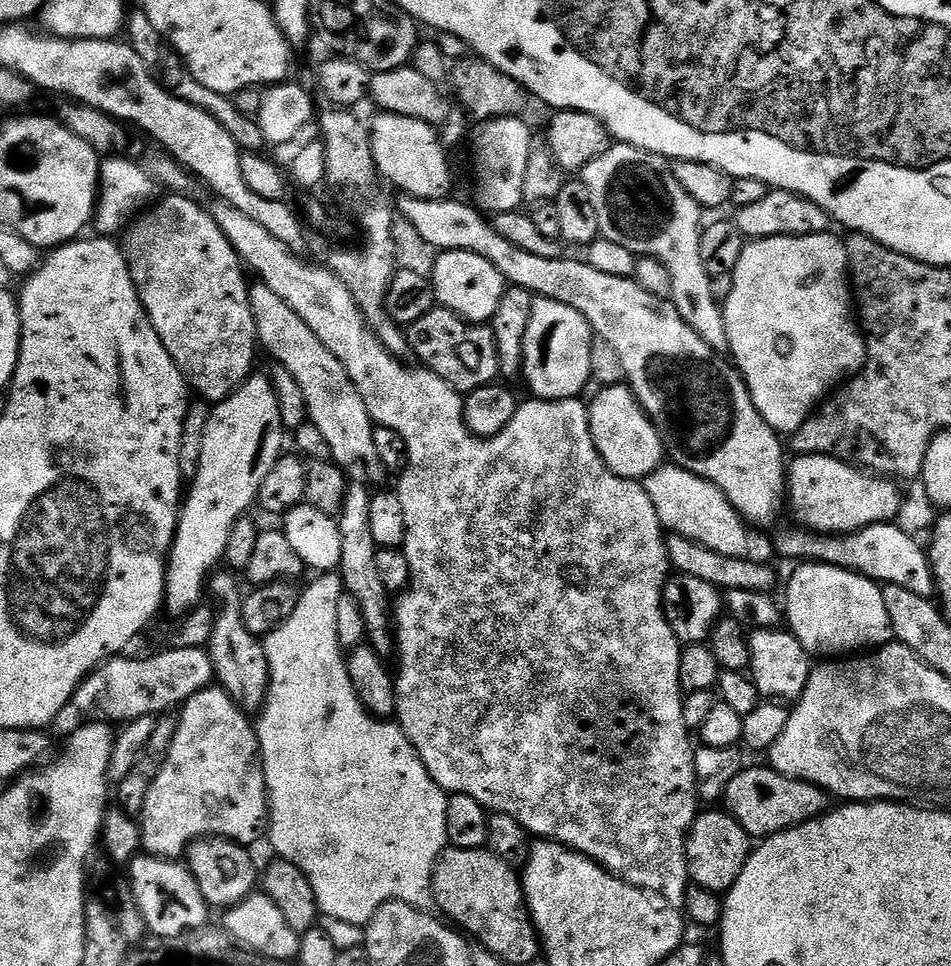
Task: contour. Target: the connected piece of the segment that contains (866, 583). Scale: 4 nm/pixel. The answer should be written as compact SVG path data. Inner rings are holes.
M804 562L797 568L800 569L788 580L788 597L782 600L782 604L786 609L787 627L792 635L798 638L809 657L848 658L865 650L875 650L893 639L894 633L886 610L884 591L877 581L868 580L859 572L829 564Z

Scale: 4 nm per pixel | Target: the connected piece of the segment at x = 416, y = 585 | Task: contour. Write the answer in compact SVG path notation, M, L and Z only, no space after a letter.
M216 202L216 205L211 205L210 211L212 217L218 222L222 234L226 234L230 246L234 246L234 250L240 255L241 261L249 269L252 267L260 275L257 276L259 283L270 286L270 290L274 290L274 294L278 294L278 298L282 298L282 302L286 302L286 306L290 306L290 310L294 310L294 314L298 314L298 318L302 318L302 322L306 322L306 326L310 326L310 330L314 330L314 334L318 334L322 346L326 346L326 350L330 350L330 354L334 354L334 358L338 358L338 362L342 362L346 374L350 374L354 386L358 386L358 394L362 394L362 402L366 402L366 410L372 416L373 425L389 428L398 434L402 434L402 442L406 442L408 465L404 472L399 473L398 480L400 480L400 485L395 491L398 494L398 498L402 498L402 510L406 514L406 538L404 539L402 551L406 554L406 562L410 562L410 578L408 579L406 591L397 599L401 600L395 601L394 604L394 652L397 657L400 655L400 672L398 668L394 676L396 682L395 719L406 734L406 738L414 746L417 756L426 766L432 781L445 794L457 792L458 794L470 794L470 798L478 798L480 805L488 809L489 813L501 812L502 814L510 814L510 818L517 820L533 837L541 840L553 840L556 844L565 844L567 848L572 848L576 852L590 857L596 864L601 864L607 872L614 873L620 880L625 880L636 888L643 888L645 892L655 894L667 904L673 906L683 905L690 887L688 859L684 857L684 847L688 845L688 832L692 829L692 823L696 821L698 815L698 807L696 808L696 804L698 805L696 748L694 747L694 740L692 744L691 738L688 737L691 736L690 730L682 718L682 706L684 705L685 697L685 693L680 691L680 653L682 645L674 634L674 630L664 613L664 586L667 584L670 575L666 530L660 524L658 510L654 510L654 502L650 502L650 494L646 494L643 483L622 478L618 474L614 474L614 470L610 470L606 466L602 454L598 454L598 450L594 446L594 438L590 430L590 418L588 417L589 405L585 404L580 398L574 400L528 398L525 404L523 401L517 407L514 418L510 422L510 426L506 426L506 430L502 430L497 436L491 436L488 440L482 440L480 437L475 436L464 421L464 396L457 392L454 386L450 386L450 382L438 378L430 369L423 366L408 368L412 366L388 353L386 346L382 346L382 342L378 342L378 338L366 326L366 322L362 318L362 314L358 310L350 290L346 290L346 286L342 286L342 282L338 282L338 278L328 267L320 265L319 268L316 264L307 264L303 260L305 258L303 255L290 251L285 244L278 242L278 238L274 238L274 234L270 234L270 230L265 230L262 226L258 226L258 222L253 222L250 218L246 218L242 214L242 210L234 210L234 206Z

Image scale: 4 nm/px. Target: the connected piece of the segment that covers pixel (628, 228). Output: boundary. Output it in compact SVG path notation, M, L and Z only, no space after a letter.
M623 142L613 143L611 148L602 154L602 158L594 158L584 167L582 179L586 190L590 190L590 202L594 202L594 214L598 214L600 236L610 242L618 242L618 246L626 246L637 258L661 260L670 270L672 283L672 304L682 314L682 318L710 346L721 354L728 352L726 338L726 322L721 301L714 298L712 277L708 275L706 266L702 266L702 250L700 249L700 234L702 209L699 204L682 190L682 186L674 178L669 161L665 157L636 148L633 144Z

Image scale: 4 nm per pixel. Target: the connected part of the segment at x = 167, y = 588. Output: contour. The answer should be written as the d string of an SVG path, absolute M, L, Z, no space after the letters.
M253 374L244 383L233 390L225 400L219 401L212 408L212 417L206 426L206 438L202 438L202 462L198 462L198 474L190 482L189 490L182 500L180 518L176 525L176 536L168 553L164 570L164 602L172 618L179 618L201 603L206 596L206 589L213 572L223 561L226 542L230 542L230 530L234 522L242 518L248 507L257 503L262 482L266 474L274 470L274 462L280 459L284 448L286 429L278 406L276 391L272 385L271 375Z

